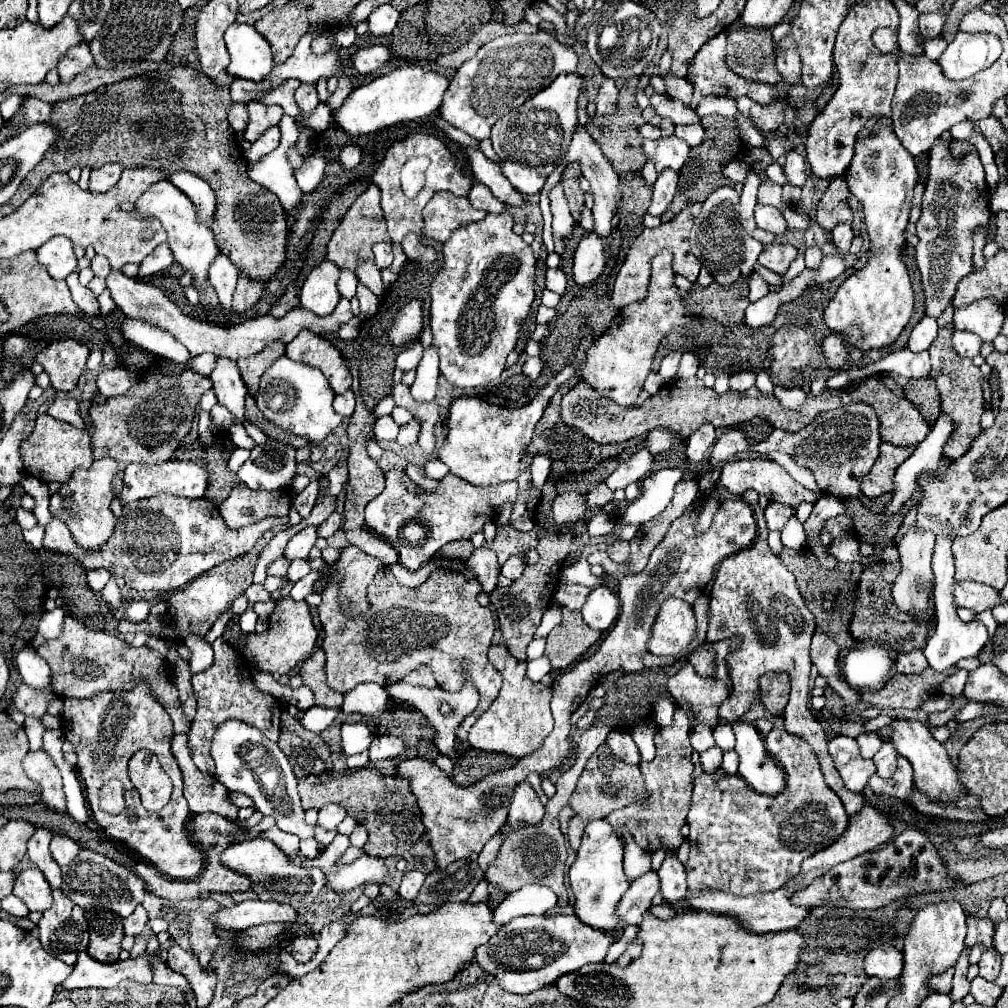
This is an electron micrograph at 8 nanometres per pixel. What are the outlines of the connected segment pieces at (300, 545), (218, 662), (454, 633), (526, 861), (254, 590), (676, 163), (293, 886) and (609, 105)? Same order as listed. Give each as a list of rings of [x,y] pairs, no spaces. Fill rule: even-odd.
[[[305,527],[301,529],[297,535],[293,535],[285,547],[285,553],[283,557],[293,561],[293,559],[307,559],[311,547],[315,545],[317,541],[317,527]]]
[[[223,637],[215,639],[213,651],[215,651],[215,663],[207,671],[197,673],[191,679],[193,693],[197,699],[197,715],[189,729],[189,749],[191,749],[195,765],[203,773],[213,773],[213,757],[209,749],[211,749],[215,729],[221,723],[229,719],[243,721],[247,725],[257,727],[265,735],[269,735],[271,741],[277,741],[281,733],[279,731],[281,729],[281,703],[269,693],[259,691],[253,685],[251,669],[249,669],[249,663],[243,659],[243,655],[239,655]]]
[[[439,567],[421,587],[415,589],[401,587],[389,569],[381,569],[367,591],[371,613],[361,619],[349,619],[341,613],[337,603],[339,585],[327,585],[321,591],[323,603],[317,607],[325,629],[323,649],[327,657],[327,685],[339,693],[347,693],[365,681],[387,687],[401,681],[403,673],[411,673],[419,665],[427,665],[435,673],[441,689],[459,691],[463,687],[465,673],[469,673],[471,683],[479,691],[479,705],[457,729],[457,737],[465,741],[471,725],[495,701],[501,689],[501,675],[488,659],[496,626],[491,609],[479,605],[479,593],[481,583],[455,569]]]
[[[597,723],[597,725],[591,725],[579,739],[577,743],[577,759],[575,759],[575,765],[565,771],[559,781],[555,783],[557,787],[557,793],[547,801],[547,811],[545,811],[545,817],[539,825],[533,825],[533,827],[527,827],[527,829],[519,829],[519,833],[509,833],[507,839],[503,841],[501,845],[501,851],[497,855],[497,859],[491,863],[491,867],[487,869],[485,873],[485,879],[489,883],[495,883],[503,895],[509,895],[517,889],[521,889],[523,885],[527,883],[537,883],[537,885],[547,885],[549,889],[555,891],[557,899],[559,899],[559,907],[565,907],[567,901],[569,901],[569,895],[567,895],[567,889],[565,889],[565,883],[563,883],[563,875],[565,875],[565,859],[567,859],[567,847],[565,847],[565,839],[563,839],[563,833],[559,829],[559,811],[569,803],[569,797],[573,795],[575,787],[577,787],[577,779],[581,775],[581,771],[585,769],[585,763],[587,759],[595,753],[595,749],[605,741],[607,733],[611,731],[609,725],[605,723]]]
[[[251,585],[247,591],[245,591],[245,597],[249,599],[249,603],[257,603],[257,601],[269,601],[271,595],[263,589],[263,585]]]
[[[675,135],[661,137],[657,141],[645,139],[643,151],[645,151],[647,161],[651,161],[655,165],[657,173],[661,173],[665,167],[671,167],[671,169],[679,171],[689,157],[689,145]]]
[[[255,837],[255,839],[247,839],[247,841],[241,841],[241,843],[229,845],[219,855],[219,861],[221,861],[223,867],[245,875],[251,881],[251,889],[257,893],[257,897],[261,901],[287,903],[297,911],[305,911],[317,899],[319,891],[325,887],[321,873],[317,873],[319,877],[315,879],[313,871],[293,865],[273,841],[263,839],[263,837]]]
[[[605,79],[605,83],[601,85],[601,91],[597,95],[597,113],[599,115],[611,115],[611,113],[615,113],[617,93],[619,93],[619,89],[615,87],[615,83],[611,79]]]

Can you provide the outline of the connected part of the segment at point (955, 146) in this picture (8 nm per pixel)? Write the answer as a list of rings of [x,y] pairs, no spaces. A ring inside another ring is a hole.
[[[951,139],[949,145],[951,145],[951,153],[953,153],[953,157],[957,157],[957,159],[961,159],[963,155],[967,155],[969,151],[975,149],[969,141],[957,141],[957,139]]]

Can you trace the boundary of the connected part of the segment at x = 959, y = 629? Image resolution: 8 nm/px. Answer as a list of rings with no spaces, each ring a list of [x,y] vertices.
[[[937,537],[935,545],[935,555],[933,555],[933,573],[935,573],[935,633],[929,637],[927,647],[923,649],[929,667],[937,673],[953,667],[959,659],[963,657],[977,657],[981,649],[985,647],[988,640],[988,630],[986,626],[976,620],[963,623],[957,617],[955,611],[955,599],[953,599],[953,555],[951,555],[951,541],[953,537]]]

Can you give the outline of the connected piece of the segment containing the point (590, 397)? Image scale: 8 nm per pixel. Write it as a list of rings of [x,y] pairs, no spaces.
[[[693,377],[689,381],[677,379],[677,383],[663,385],[653,397],[649,397],[639,407],[621,407],[615,401],[597,393],[591,385],[587,385],[583,381],[563,397],[561,419],[569,427],[579,429],[579,431],[583,431],[583,435],[605,445],[605,443],[623,443],[627,439],[647,435],[649,431],[653,431],[657,427],[665,427],[665,429],[677,433],[681,439],[687,439],[691,433],[695,433],[705,423],[711,423],[715,427],[733,427],[733,425],[749,421],[757,415],[763,419],[769,419],[769,423],[773,427],[779,427],[789,433],[797,433],[803,427],[807,427],[819,413],[829,411],[829,409],[833,409],[833,391],[823,393],[823,397],[807,397],[807,403],[799,411],[785,411],[775,397],[763,395],[757,387],[751,387],[749,391],[743,391],[743,393],[729,391],[725,395],[717,395],[713,389],[703,387],[703,383],[697,377]]]

